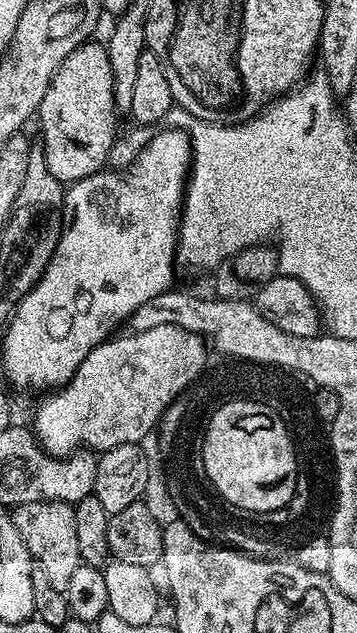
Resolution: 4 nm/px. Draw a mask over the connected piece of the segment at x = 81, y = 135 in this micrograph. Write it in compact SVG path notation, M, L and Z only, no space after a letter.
M96 43L84 44L65 58L40 103L39 139L44 145L46 166L50 166L50 174L61 182L81 180L101 171L116 140L118 113L108 49L103 43Z

